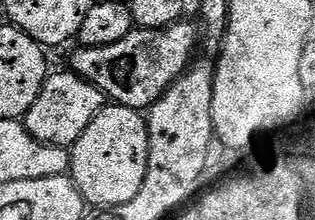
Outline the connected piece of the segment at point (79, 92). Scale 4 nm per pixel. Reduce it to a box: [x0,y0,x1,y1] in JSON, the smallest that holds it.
[22,71,106,147]

